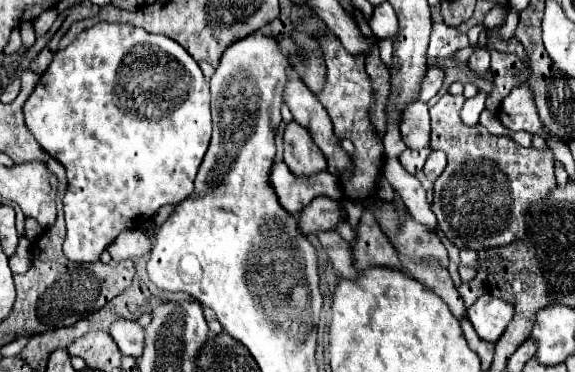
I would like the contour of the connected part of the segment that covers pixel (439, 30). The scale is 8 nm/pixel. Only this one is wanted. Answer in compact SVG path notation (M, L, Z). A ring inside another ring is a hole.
M433 24L431 30L431 42L429 42L429 50L427 50L427 60L429 62L439 62L449 58L451 54L455 54L457 50L469 46L467 36L461 34L457 28L451 28L447 24Z

